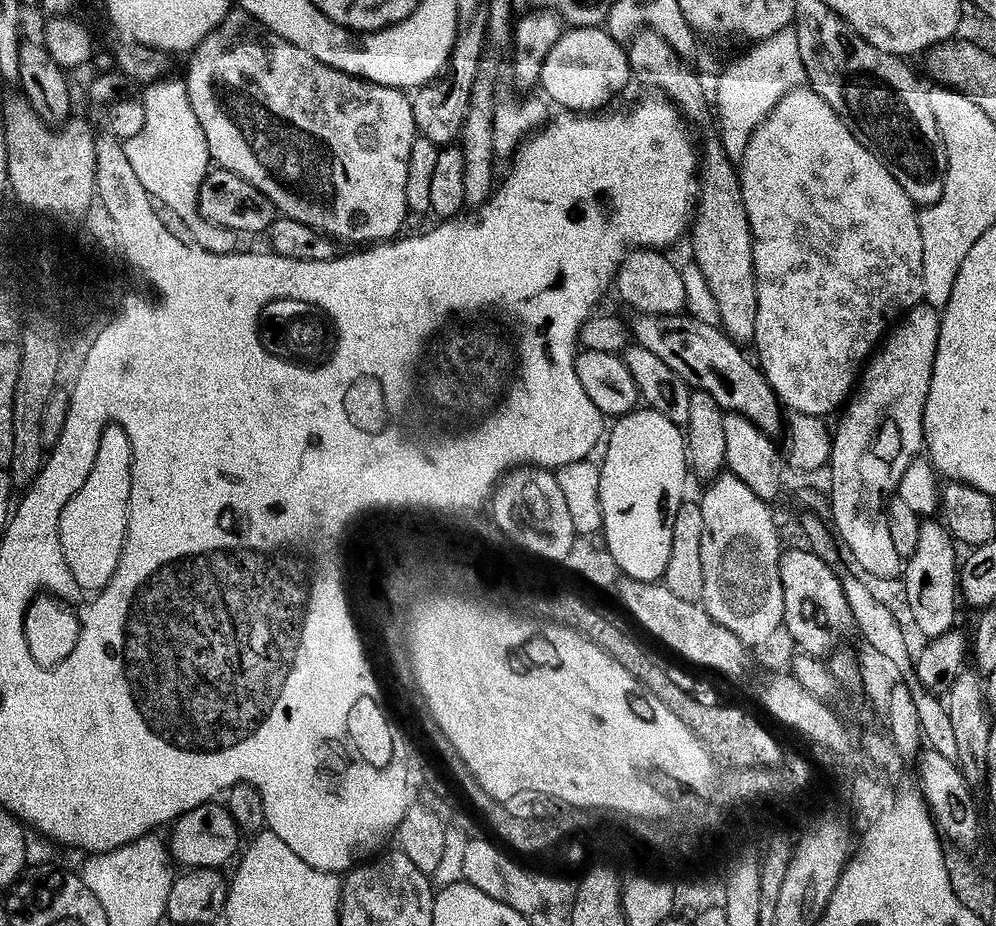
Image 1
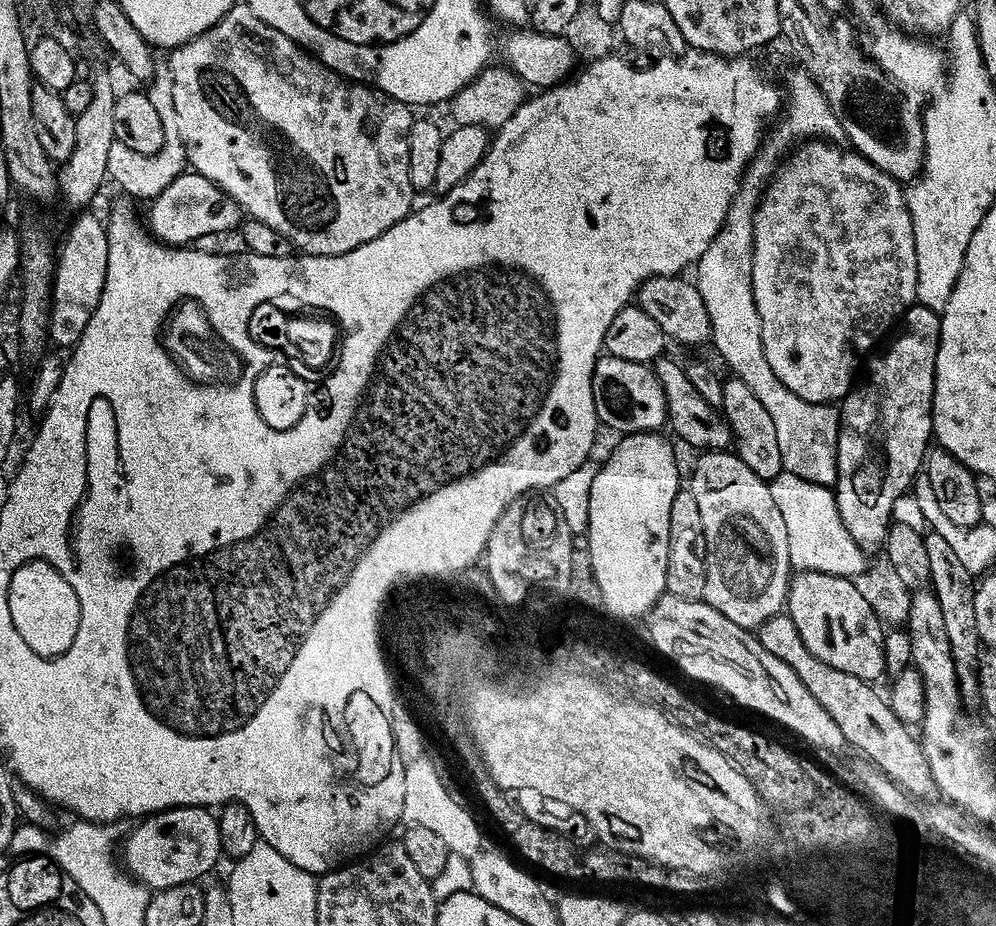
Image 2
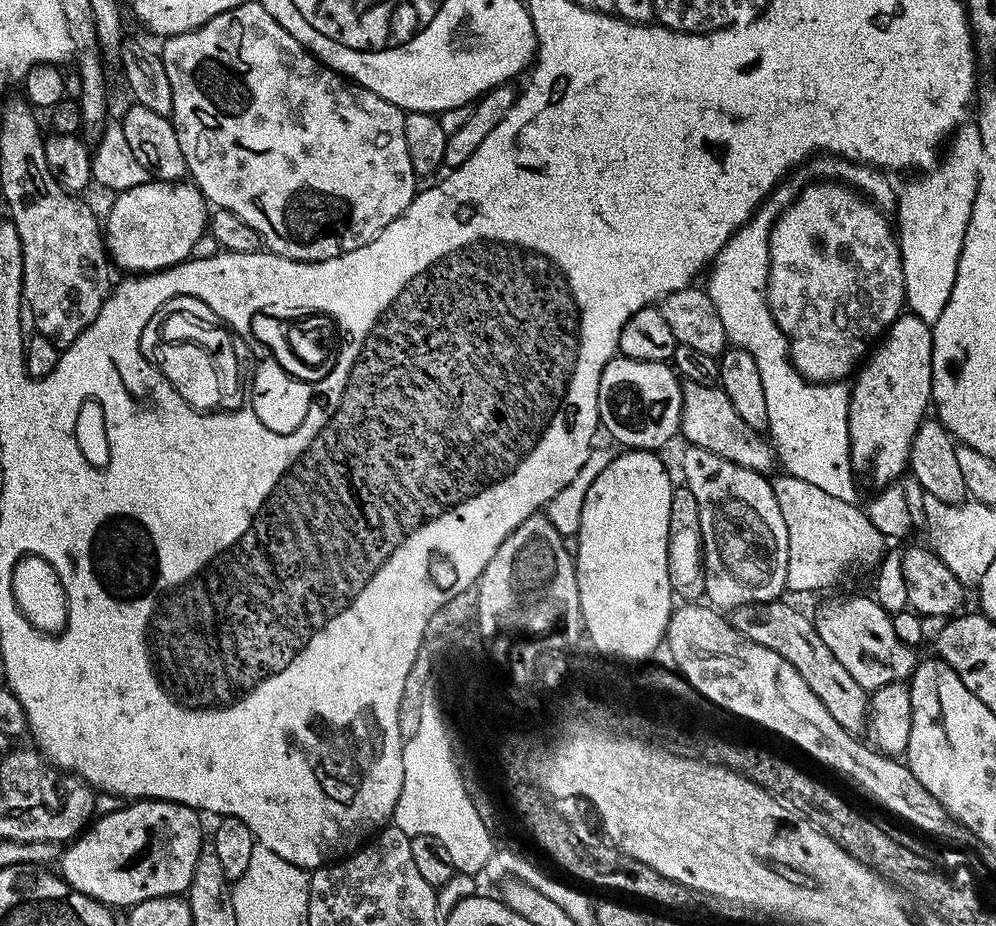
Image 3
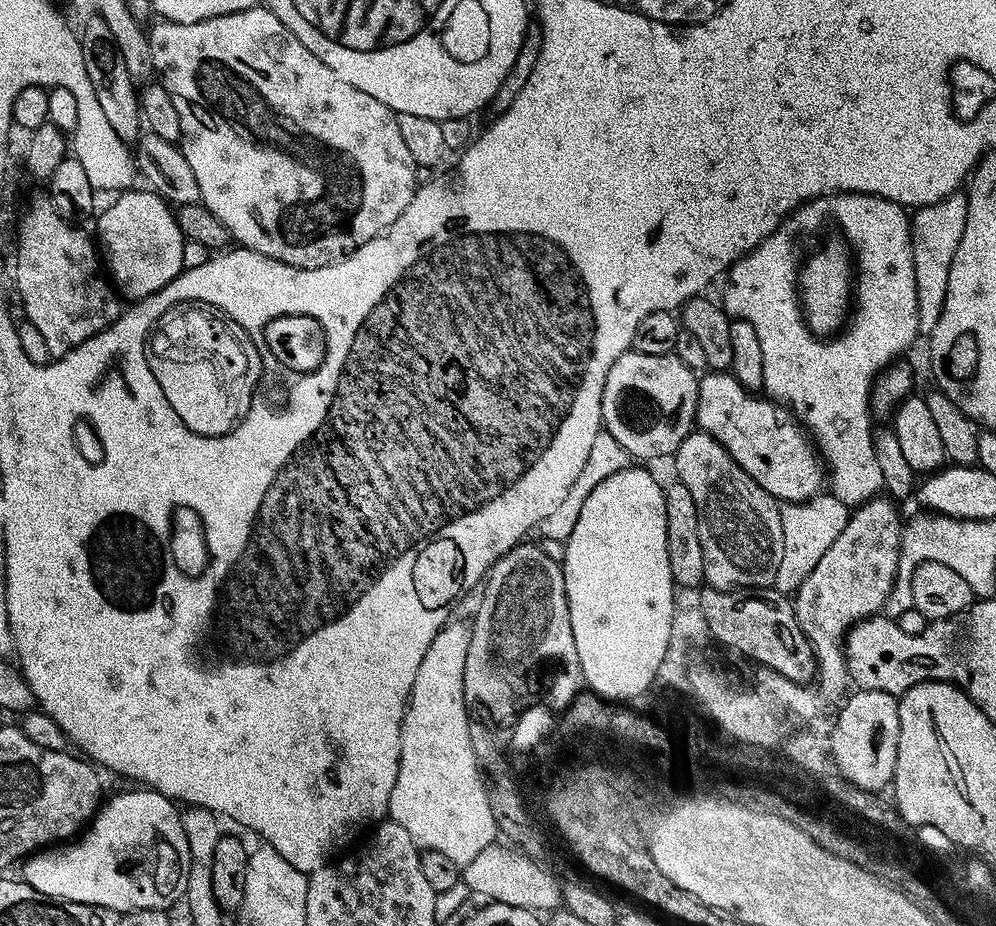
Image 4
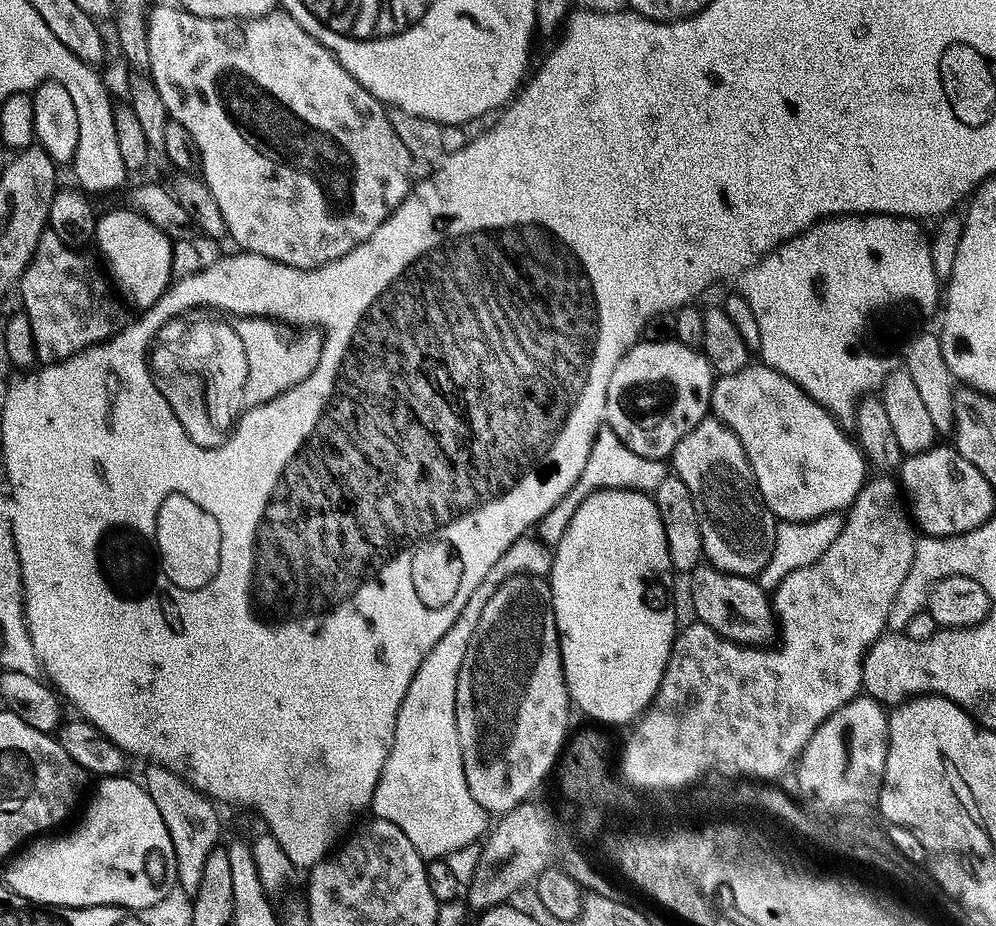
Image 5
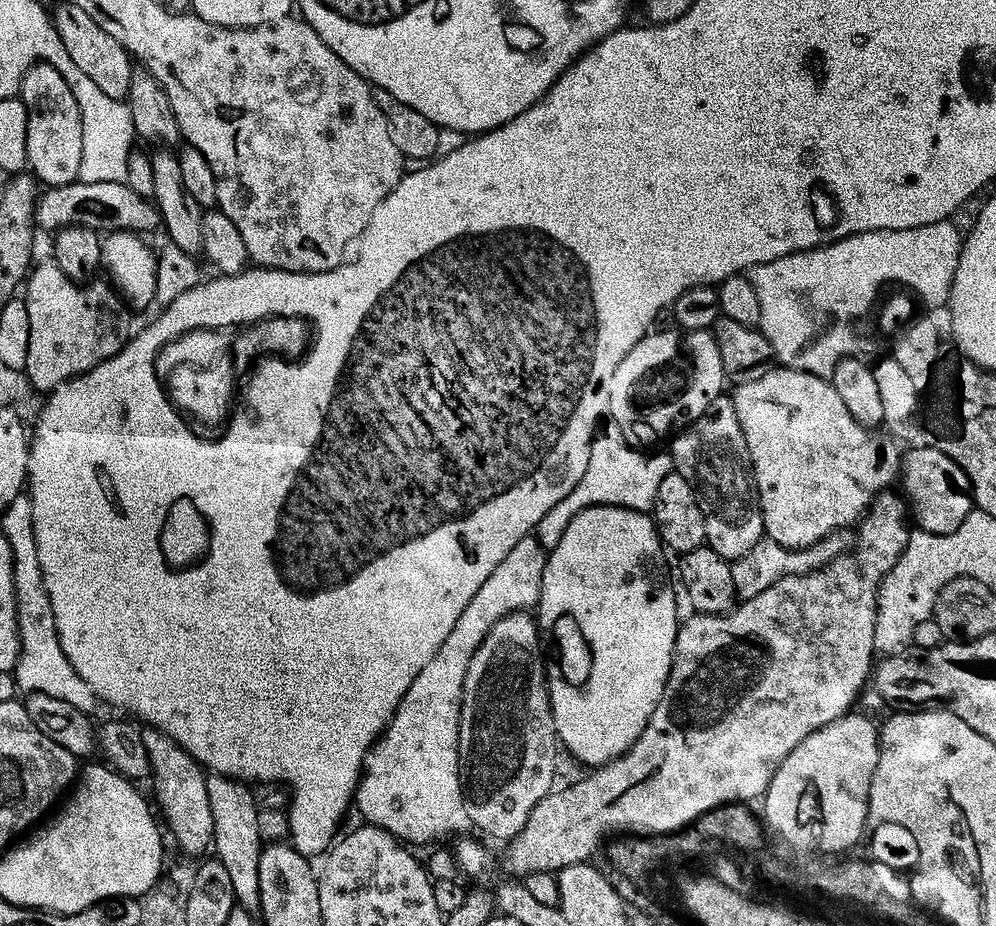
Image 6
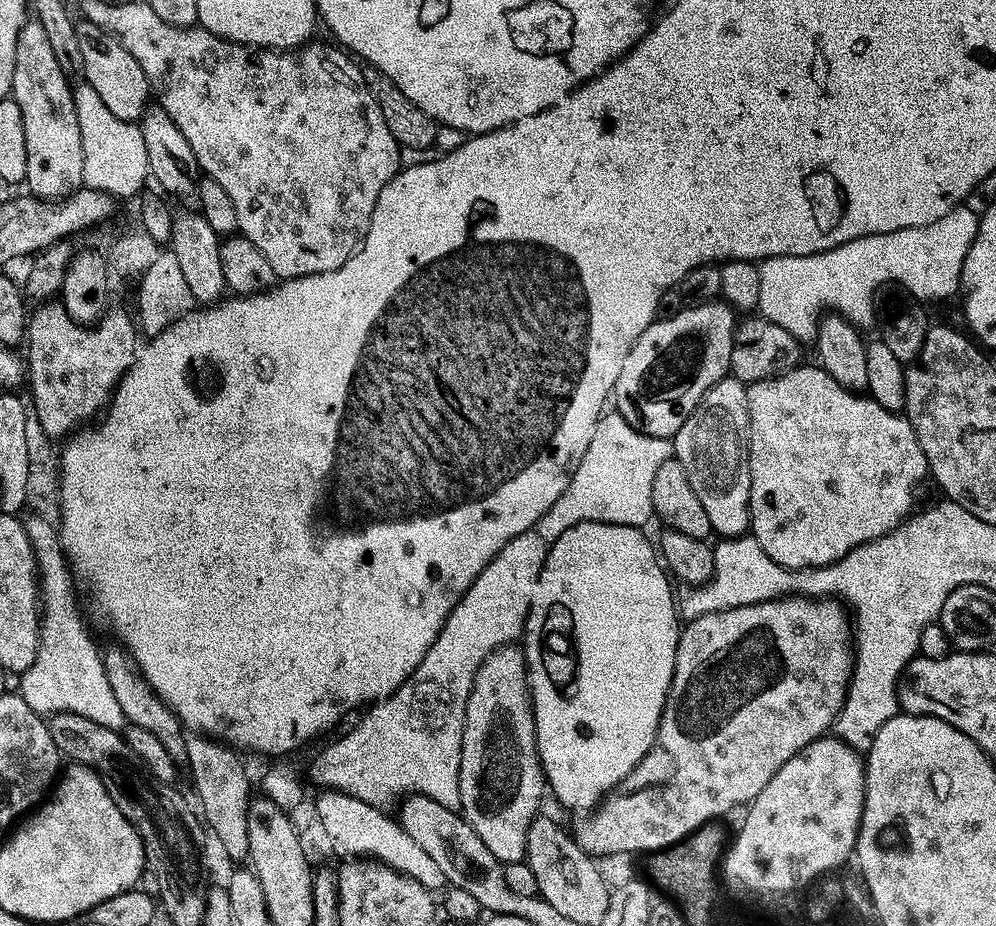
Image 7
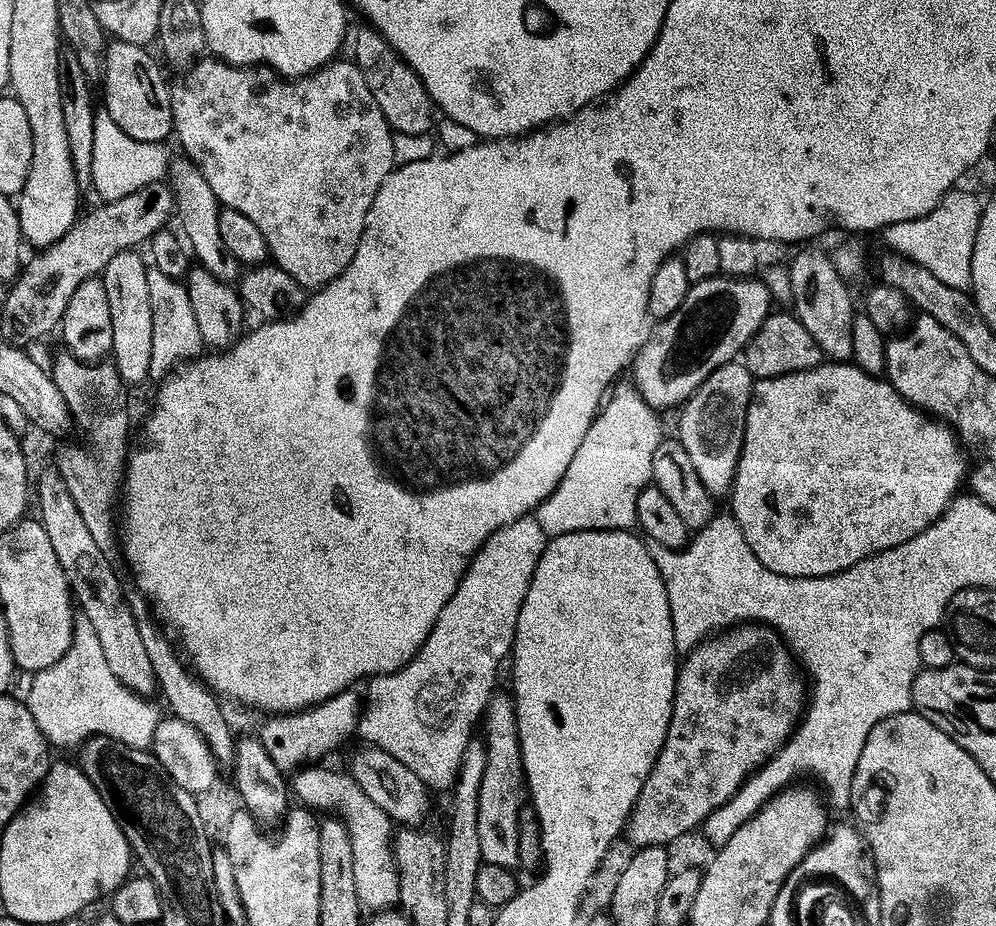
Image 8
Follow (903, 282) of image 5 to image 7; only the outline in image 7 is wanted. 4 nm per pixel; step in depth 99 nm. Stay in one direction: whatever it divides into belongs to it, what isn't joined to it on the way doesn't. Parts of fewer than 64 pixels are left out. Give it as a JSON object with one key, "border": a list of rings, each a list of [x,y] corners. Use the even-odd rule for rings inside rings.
{"border":[[[958,206],[950,210],[938,222],[930,222],[930,226],[918,226],[906,230],[894,230],[890,234],[870,234],[862,238],[854,238],[834,250],[826,250],[809,256],[775,256],[769,260],[759,261],[760,284],[758,289],[758,312],[764,319],[782,326],[782,330],[790,330],[794,338],[801,342],[812,342],[820,329],[820,321],[826,310],[845,316],[850,323],[865,326],[872,320],[874,309],[868,305],[868,296],[872,296],[872,288],[880,284],[880,280],[890,282],[890,278],[904,280],[911,288],[920,292],[920,302],[930,300],[948,300],[961,291],[962,266],[966,262],[966,254],[976,237],[980,225],[980,216],[972,213],[968,206]]]}

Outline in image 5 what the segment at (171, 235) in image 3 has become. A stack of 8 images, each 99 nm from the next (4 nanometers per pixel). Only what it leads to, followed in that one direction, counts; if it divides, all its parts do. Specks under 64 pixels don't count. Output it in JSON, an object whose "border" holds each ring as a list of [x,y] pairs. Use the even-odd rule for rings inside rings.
{"border":[[[128,206],[123,207],[114,212],[108,212],[105,216],[103,213],[97,219],[94,244],[95,247],[100,247],[99,259],[102,264],[104,259],[103,267],[115,291],[129,305],[132,303],[136,310],[152,308],[154,302],[158,302],[158,298],[162,298],[167,292],[168,285],[173,283],[172,246],[174,242],[166,234],[162,234],[162,230],[158,230],[158,226],[154,226],[154,222],[147,220],[141,212],[133,212]]]}

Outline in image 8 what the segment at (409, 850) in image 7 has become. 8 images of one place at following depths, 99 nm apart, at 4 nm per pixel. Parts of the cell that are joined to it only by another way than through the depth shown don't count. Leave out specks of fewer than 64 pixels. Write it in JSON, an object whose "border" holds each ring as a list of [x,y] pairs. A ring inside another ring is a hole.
{"border":[[[304,766],[299,769],[295,773],[296,777],[291,777],[290,780],[290,788],[293,793],[296,792],[300,795],[299,803],[301,805],[307,806],[309,809],[317,810],[316,808],[321,808],[322,811],[328,812],[333,808],[333,813],[338,814],[339,819],[344,821],[344,825],[346,826],[346,830],[350,834],[350,850],[352,851],[352,855],[354,857],[354,882],[356,883],[356,893],[358,894],[358,898],[360,899],[361,905],[365,909],[372,908],[371,910],[384,910],[389,906],[395,905],[397,901],[400,899],[400,883],[398,882],[398,870],[396,869],[396,859],[394,858],[394,854],[392,853],[392,841],[394,839],[394,821],[391,820],[390,817],[381,808],[375,803],[370,802],[370,798],[366,798],[366,794],[362,790],[362,786],[358,786],[356,784],[356,779],[352,777],[347,771],[344,772],[335,772],[332,768],[316,768],[320,766]]]}

